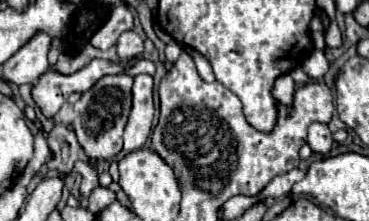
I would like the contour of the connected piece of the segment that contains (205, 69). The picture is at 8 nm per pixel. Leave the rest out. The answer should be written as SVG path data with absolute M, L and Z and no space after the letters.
M186 48L190 54L192 54L192 58L194 58L194 62L196 62L196 68L198 68L198 74L200 74L200 78L204 80L204 82L212 82L212 66L210 66L210 62L202 56L202 54L198 54L196 50L192 50L192 48Z

